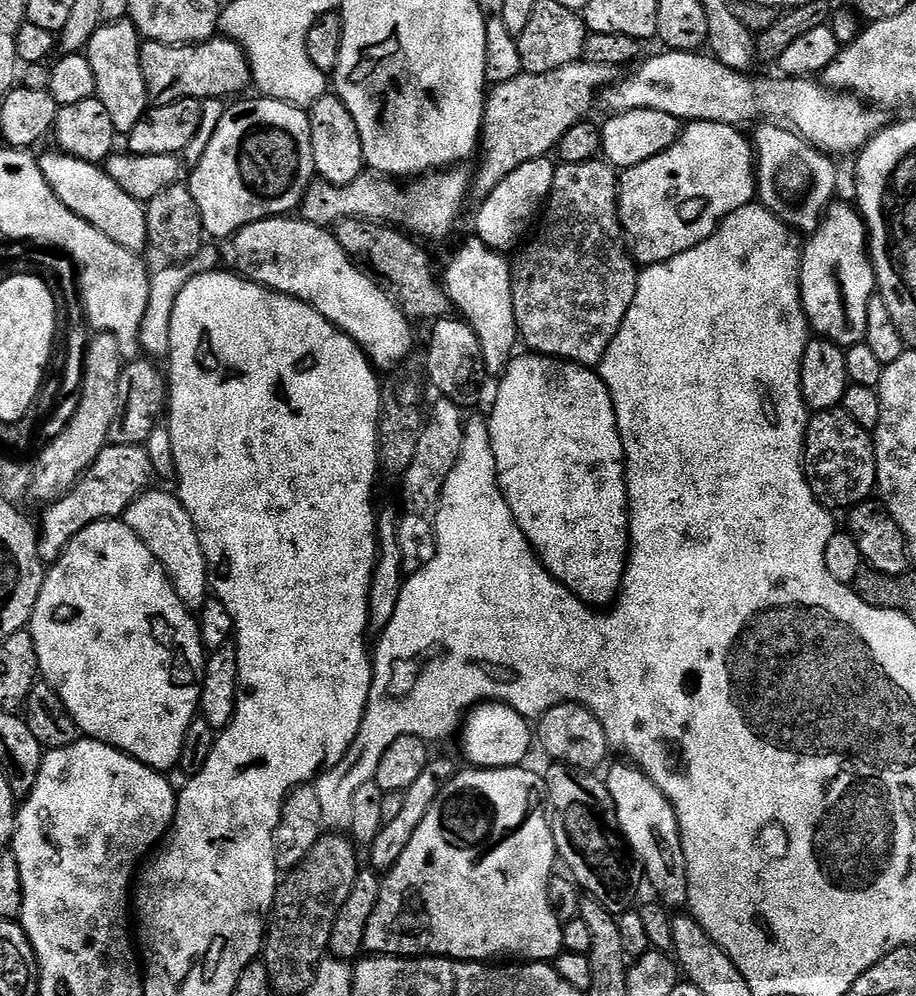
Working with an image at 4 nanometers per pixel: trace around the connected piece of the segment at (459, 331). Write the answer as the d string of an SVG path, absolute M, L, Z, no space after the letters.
M441 318L431 325L432 337L428 340L428 376L439 395L454 402L462 410L469 410L484 392L484 359L478 334L463 318Z

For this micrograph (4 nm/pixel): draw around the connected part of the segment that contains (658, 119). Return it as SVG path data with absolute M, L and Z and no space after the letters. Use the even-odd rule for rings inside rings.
M630 110L618 112L607 117L604 124L604 136L596 124L591 124L591 119L585 118L579 124L570 126L566 134L562 134L558 145L558 158L560 164L577 164L590 162L597 159L602 153L603 159L617 170L633 168L658 154L662 154L681 134L681 121L670 114L662 114L662 110Z

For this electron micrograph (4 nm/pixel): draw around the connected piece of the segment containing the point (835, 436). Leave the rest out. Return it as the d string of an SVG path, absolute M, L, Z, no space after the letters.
M843 406L817 412L808 421L804 439L804 476L818 502L829 510L851 510L877 491L878 462L873 433L862 430Z

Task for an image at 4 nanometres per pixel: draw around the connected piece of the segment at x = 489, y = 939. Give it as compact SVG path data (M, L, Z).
M472 766L472 767L469 767L469 768L468 768L468 769L467 769L467 770L468 770L468 771L469 771L469 772L464 772L464 770L460 770L460 771L457 771L457 773L456 773L456 775L455 775L455 776L453 776L453 777L452 777L452 779L451 779L451 780L449 780L449 781L447 781L447 783L445 783L445 784L444 784L444 785L443 785L443 787L441 787L441 789L440 789L440 793L439 793L439 794L438 794L438 798L437 798L437 799L436 799L436 801L435 801L435 802L434 802L434 806L430 806L430 810L428 810L428 811L427 811L427 812L426 812L426 818L422 818L422 822L418 822L418 830L414 830L414 838L410 838L410 843L409 843L409 844L408 844L408 845L407 845L407 846L406 846L406 850L405 850L405 852L404 852L404 853L403 853L403 854L402 854L402 858L398 858L398 862L397 862L397 863L396 863L396 864L395 864L395 866L394 866L394 867L392 867L392 868L391 868L391 870L389 870L389 871L388 871L388 873L387 873L387 874L386 874L386 875L385 875L385 876L384 876L384 877L383 877L383 880L382 880L382 883L381 883L381 885L380 885L380 897L379 897L379 898L378 898L378 902L377 902L377 903L376 903L376 905L375 905L375 906L374 906L374 914L370 914L370 926L366 926L366 938L365 938L365 939L364 939L364 947L365 947L365 949L367 949L367 951L368 951L368 952L369 952L369 953L372 953L372 954L375 954L375 955L378 955L378 956L398 956L398 957L401 957L401 958L447 958L447 959L450 959L450 960L470 960L470 961L473 961L473 962L492 962L492 961L495 961L495 959L494 959L494 958L495 958L495 956L512 956L512 957L508 957L508 958L515 958L515 959L516 959L516 960L517 960L517 961L520 961L520 962L552 962L552 961L555 961L555 959L556 959L556 957L557 957L557 956L559 956L559 955L560 955L560 953L561 953L561 951L562 951L562 949L563 949L563 947L564 947L564 929L563 929L563 927L562 927L562 925L561 925L561 922L560 922L560 919L559 919L559 918L557 918L557 917L556 917L556 915L555 915L555 914L554 914L554 910L553 910L553 909L552 909L552 907L551 907L551 906L550 906L550 902L549 902L549 901L548 901L548 883L550 883L550 881L551 881L551 880L552 880L552 878L553 878L553 875L554 875L554 869L552 869L552 867L554 867L554 866L555 866L555 864L558 864L558 857L557 857L557 855L556 855L556 843L555 843L555 842L554 842L554 834L553 834L553 833L552 833L552 821L551 821L551 819L550 819L550 809L549 809L549 807L548 807L548 805L547 805L547 803L546 803L546 789L545 789L545 786L544 786L544 777L543 777L543 775L541 775L541 773L540 773L540 772L539 772L539 771L538 771L538 772L537 772L537 773L536 773L536 772L531 772L531 770L530 770L530 769L528 769L528 766L517 766L517 767L514 767L514 768L478 768L478 767L475 767L475 766Z

